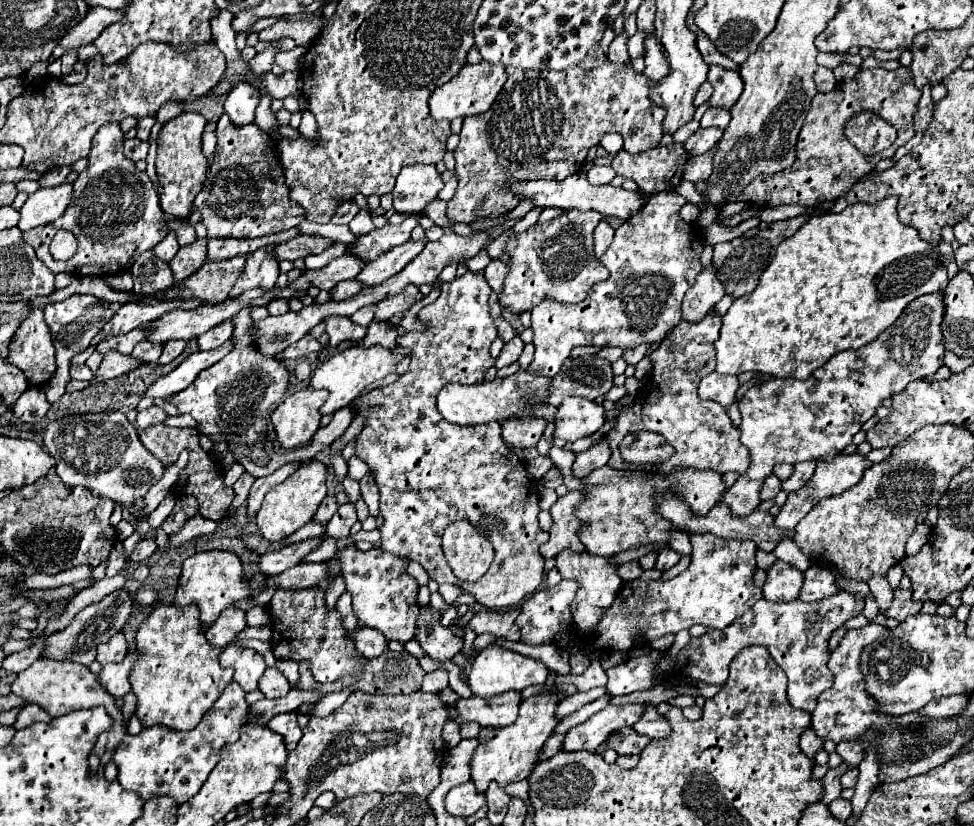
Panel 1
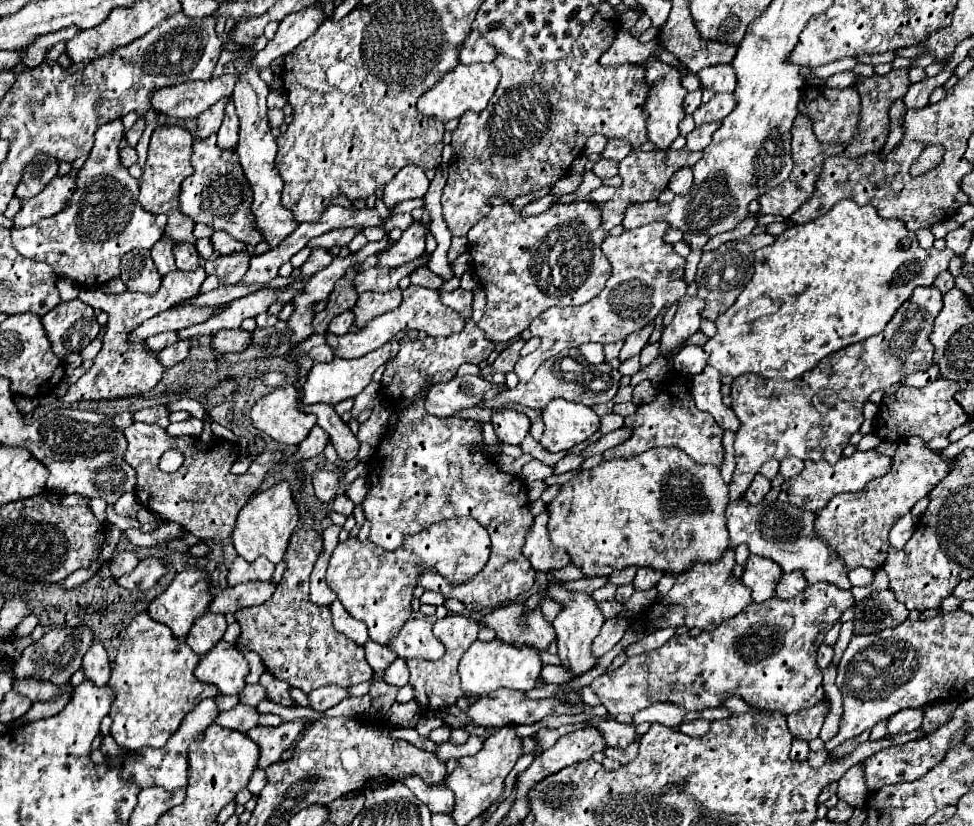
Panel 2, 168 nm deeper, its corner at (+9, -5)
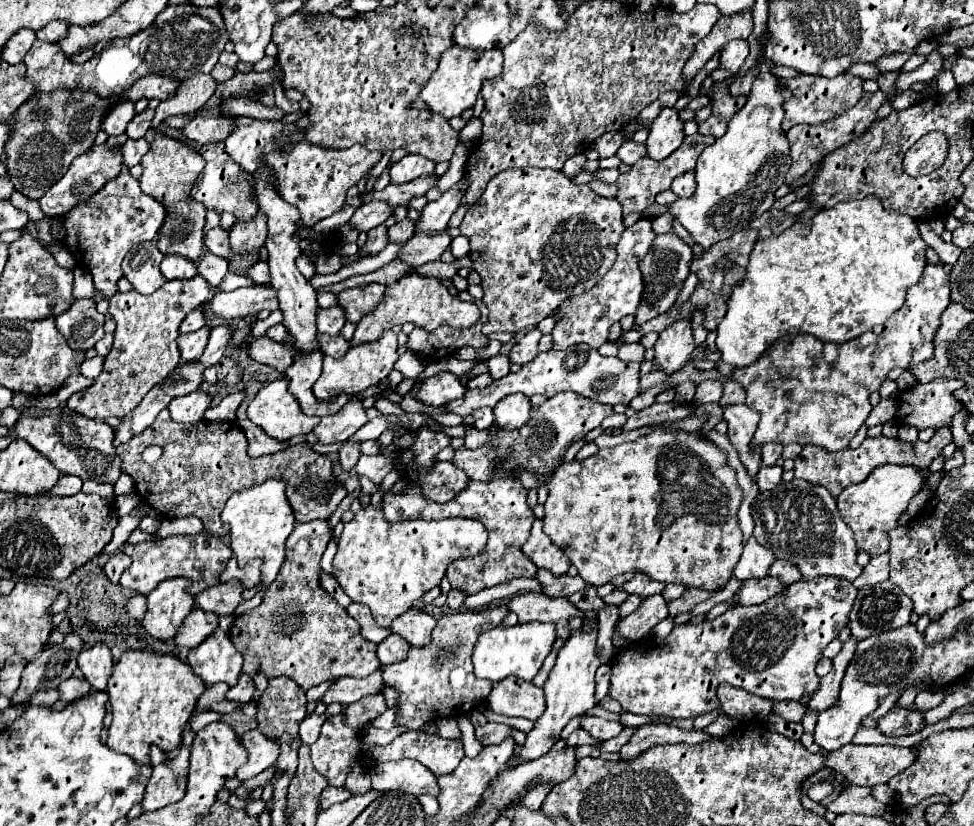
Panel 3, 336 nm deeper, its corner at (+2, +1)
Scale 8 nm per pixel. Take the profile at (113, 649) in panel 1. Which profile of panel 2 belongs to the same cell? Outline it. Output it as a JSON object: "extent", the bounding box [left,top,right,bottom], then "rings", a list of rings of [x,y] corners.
{"extent":[83,641,111,685],"rings":[[[97,641],[95,645],[89,647],[89,651],[83,657],[83,671],[87,681],[91,681],[93,685],[105,685],[109,681],[111,675],[111,665],[105,653],[105,647]]]}

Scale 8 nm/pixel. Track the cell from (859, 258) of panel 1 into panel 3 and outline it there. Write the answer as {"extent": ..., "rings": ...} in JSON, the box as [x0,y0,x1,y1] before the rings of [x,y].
{"extent":[716,195,928,369],"rings":[[[866,195],[864,199],[856,199],[856,201],[840,201],[838,205],[834,205],[832,209],[822,209],[818,211],[810,221],[800,221],[794,223],[792,227],[788,227],[784,233],[780,233],[778,237],[770,237],[770,239],[758,239],[754,245],[754,251],[750,255],[750,263],[748,263],[748,275],[742,281],[740,287],[736,287],[732,291],[732,297],[728,299],[728,311],[726,317],[720,321],[718,329],[716,329],[716,347],[722,353],[722,361],[732,365],[734,369],[738,367],[746,367],[750,363],[754,363],[762,351],[766,351],[772,343],[776,343],[778,339],[782,339],[784,335],[814,335],[820,341],[832,341],[832,343],[846,343],[850,339],[856,339],[858,335],[864,335],[866,331],[870,331],[876,325],[882,325],[892,313],[896,313],[906,299],[906,291],[908,287],[916,285],[920,281],[920,275],[924,271],[924,267],[928,265],[926,261],[926,249],[928,245],[924,243],[924,239],[920,237],[918,231],[918,223],[914,219],[910,219],[908,215],[902,213],[888,213],[884,211],[880,199],[876,199],[874,195]]]}

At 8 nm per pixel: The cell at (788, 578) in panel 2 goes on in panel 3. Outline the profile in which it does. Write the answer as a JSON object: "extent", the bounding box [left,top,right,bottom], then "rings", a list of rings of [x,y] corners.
{"extent":[770,561,802,585],"rings":[[[776,561],[772,565],[772,569],[770,569],[770,575],[780,579],[784,585],[792,585],[792,583],[802,579],[800,569],[796,565],[792,565],[792,563],[786,563],[786,561]]]}

